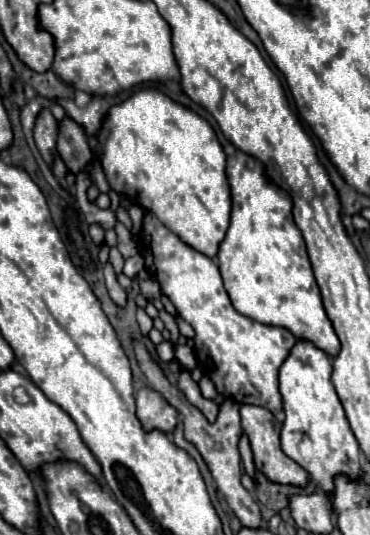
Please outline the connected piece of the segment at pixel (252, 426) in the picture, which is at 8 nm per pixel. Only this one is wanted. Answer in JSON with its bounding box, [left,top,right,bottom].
[241,404,309,486]

